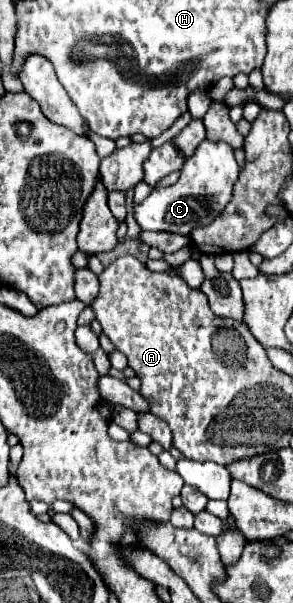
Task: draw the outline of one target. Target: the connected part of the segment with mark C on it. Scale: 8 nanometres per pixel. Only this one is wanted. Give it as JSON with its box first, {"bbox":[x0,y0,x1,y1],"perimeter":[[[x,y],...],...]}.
{"bbox":[132,138,240,234],"perimeter":[[[206,138],[200,142],[196,152],[184,162],[182,174],[176,184],[172,184],[168,188],[154,188],[152,194],[144,202],[132,206],[134,218],[140,226],[140,230],[164,230],[164,232],[174,232],[174,234],[190,234],[192,230],[196,230],[200,226],[212,224],[224,212],[228,200],[232,200],[232,196],[234,196],[234,184],[238,180],[238,174],[240,174],[240,168],[234,158],[234,148],[224,140]]]}

